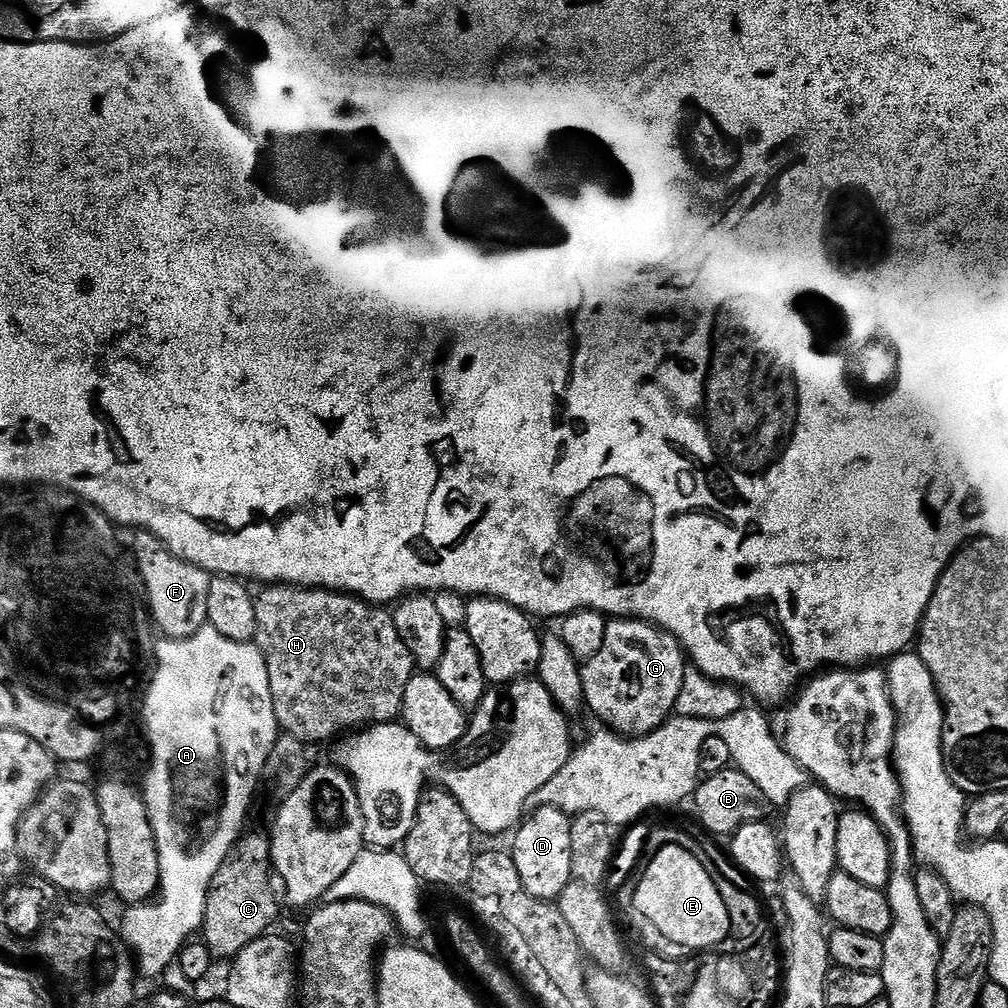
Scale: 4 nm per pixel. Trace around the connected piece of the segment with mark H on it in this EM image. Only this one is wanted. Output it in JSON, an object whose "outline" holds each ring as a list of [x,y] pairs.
{"outline":[[[268,586],[263,590],[261,596],[255,597],[254,643],[266,662],[272,717],[281,733],[311,746],[374,724],[391,724],[403,713],[406,686],[412,681],[414,665],[387,611],[327,590],[295,586]]]}

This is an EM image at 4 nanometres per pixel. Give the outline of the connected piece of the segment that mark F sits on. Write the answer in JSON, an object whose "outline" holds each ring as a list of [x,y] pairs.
{"outline":[[[140,534],[130,544],[130,555],[142,592],[148,595],[148,608],[152,611],[152,620],[164,631],[170,640],[189,640],[198,634],[208,622],[206,606],[210,599],[211,575],[205,574],[177,559],[163,544],[147,535]]]}

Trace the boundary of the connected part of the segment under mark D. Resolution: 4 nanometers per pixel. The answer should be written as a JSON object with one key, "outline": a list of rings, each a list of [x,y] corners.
{"outline":[[[538,808],[531,814],[532,820],[525,819],[514,832],[516,837],[510,845],[514,866],[518,866],[518,878],[522,878],[522,886],[526,886],[531,896],[556,902],[559,901],[562,890],[573,883],[570,866],[572,820],[569,813],[560,812],[557,808]]]}

